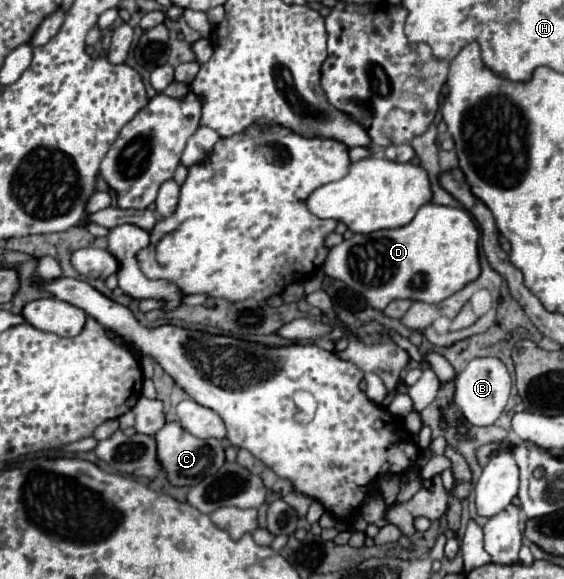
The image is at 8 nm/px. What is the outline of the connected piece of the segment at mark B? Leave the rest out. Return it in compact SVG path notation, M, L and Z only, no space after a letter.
M474 358L464 372L456 376L456 390L454 390L454 404L462 412L462 416L472 426L490 426L496 418L504 412L506 402L510 398L512 380L506 366L498 358Z

